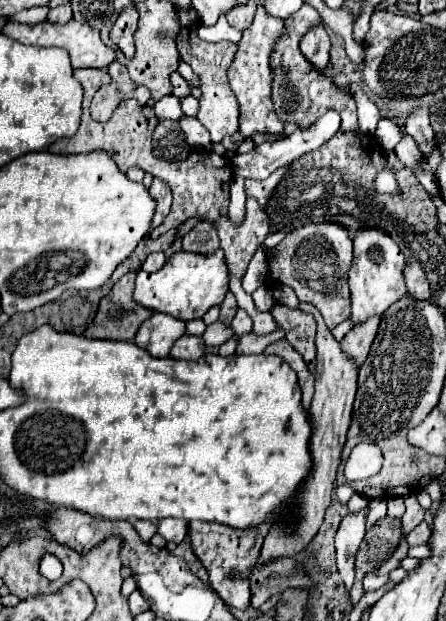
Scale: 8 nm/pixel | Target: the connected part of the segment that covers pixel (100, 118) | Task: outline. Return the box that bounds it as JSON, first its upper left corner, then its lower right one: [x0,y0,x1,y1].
[90,60,150,122]

